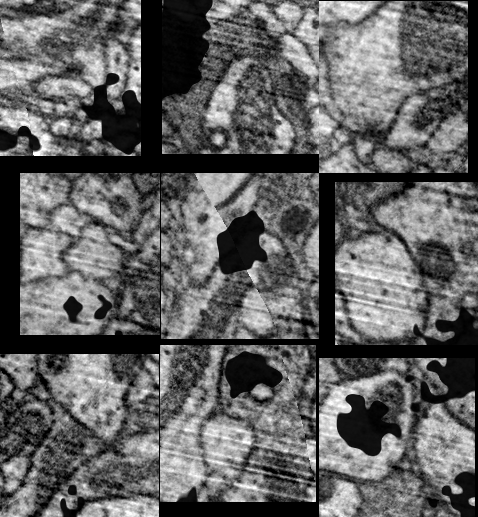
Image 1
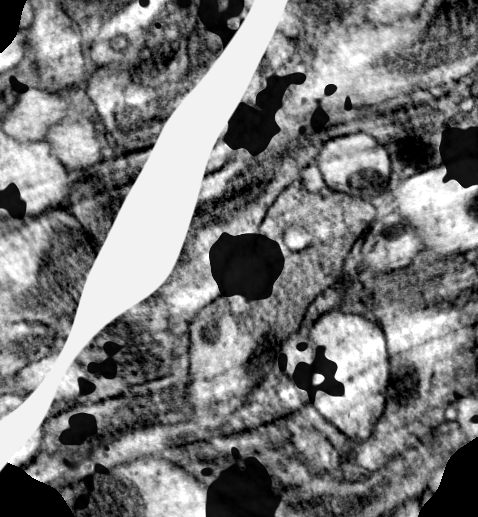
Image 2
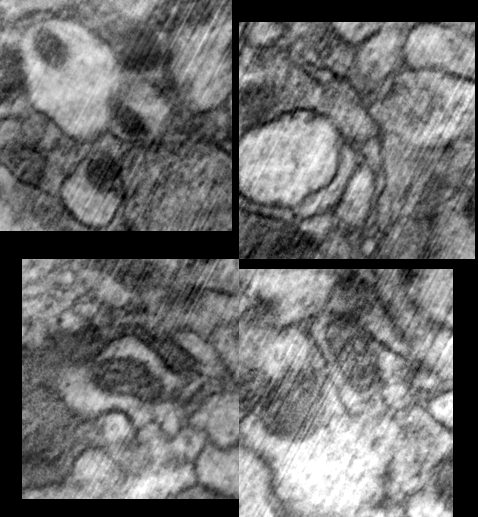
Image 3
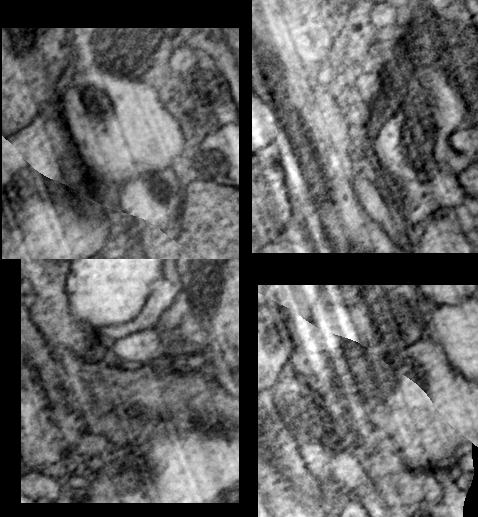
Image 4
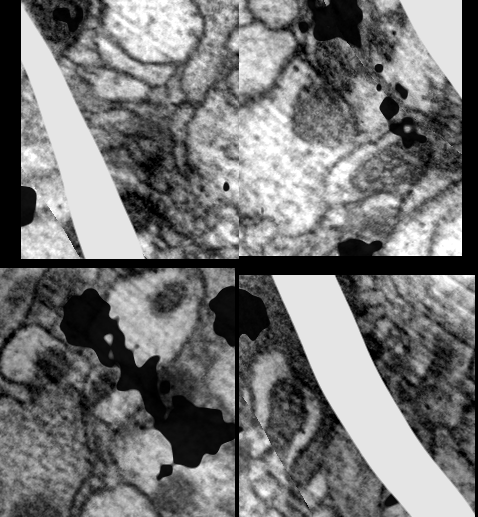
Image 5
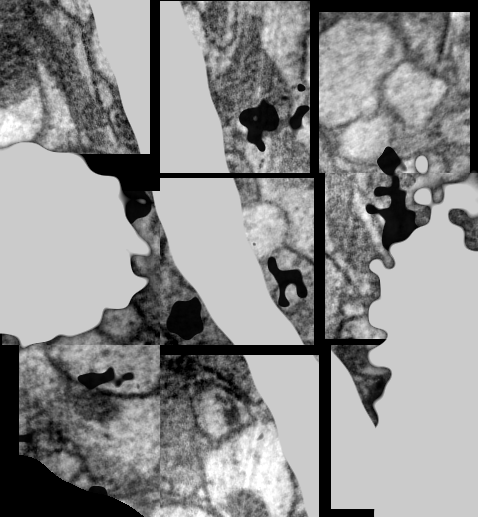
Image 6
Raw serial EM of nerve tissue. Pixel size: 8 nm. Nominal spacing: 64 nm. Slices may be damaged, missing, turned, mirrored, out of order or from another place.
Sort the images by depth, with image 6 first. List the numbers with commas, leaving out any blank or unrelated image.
6, 2, 1, 4, 3, 5

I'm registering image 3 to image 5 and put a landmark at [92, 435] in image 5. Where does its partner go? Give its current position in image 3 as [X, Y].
[174, 134]

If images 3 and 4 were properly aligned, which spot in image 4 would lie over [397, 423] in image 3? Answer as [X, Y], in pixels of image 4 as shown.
[374, 472]

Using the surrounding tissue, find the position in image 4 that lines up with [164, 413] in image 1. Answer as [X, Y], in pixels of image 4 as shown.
[345, 239]

